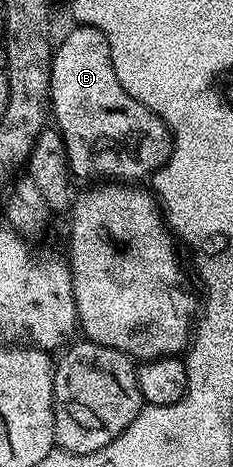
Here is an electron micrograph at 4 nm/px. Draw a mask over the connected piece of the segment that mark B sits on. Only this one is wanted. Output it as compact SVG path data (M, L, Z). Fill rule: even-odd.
M74 25L74 28L63 37L62 40L57 40L54 47L54 60L52 61L52 73L50 74L50 109L52 119L56 122L56 128L59 134L62 135L63 143L66 146L66 157L70 165L71 176L75 180L78 179L106 179L102 181L113 181L118 185L133 184L133 179L142 179L153 176L158 168L163 167L166 159L170 155L172 140L170 138L170 130L166 128L166 122L162 120L156 113L149 111L144 105L140 105L140 101L136 101L136 97L132 97L128 93L124 93L124 89L120 85L120 80L116 78L116 69L112 69L112 53L108 41L104 37L104 33L100 33L100 29L88 27L85 25Z

